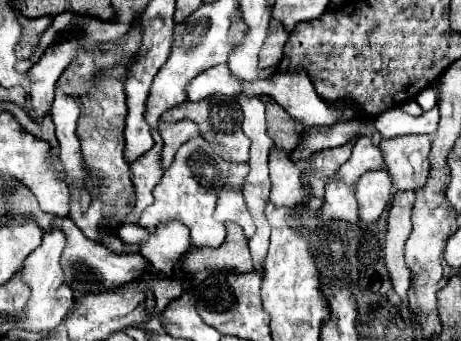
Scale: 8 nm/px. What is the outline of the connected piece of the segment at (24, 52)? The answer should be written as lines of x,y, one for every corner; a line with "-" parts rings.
21,16
21,26
25,28
25,40
21,40
21,48
17,48
17,58
29,58
35,52
43,32
51,26
51,22
53,22
51,16
41,16
41,18

